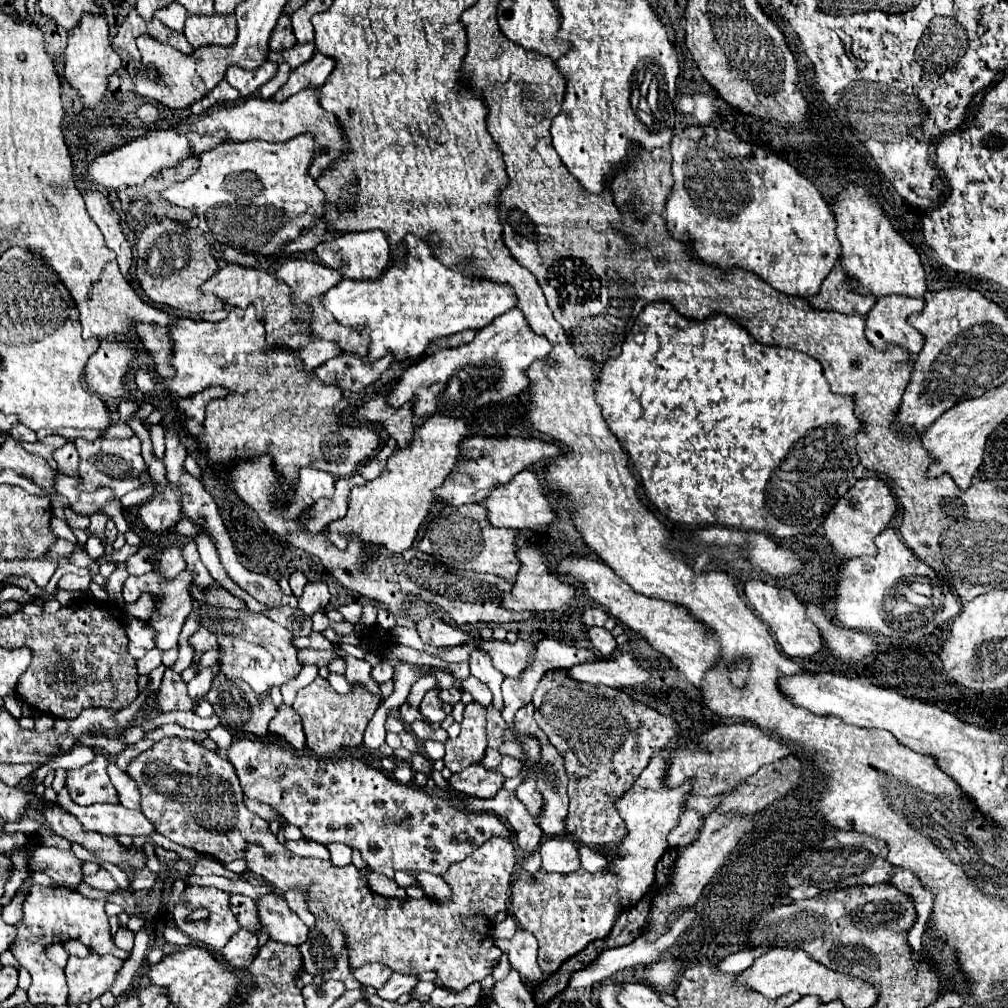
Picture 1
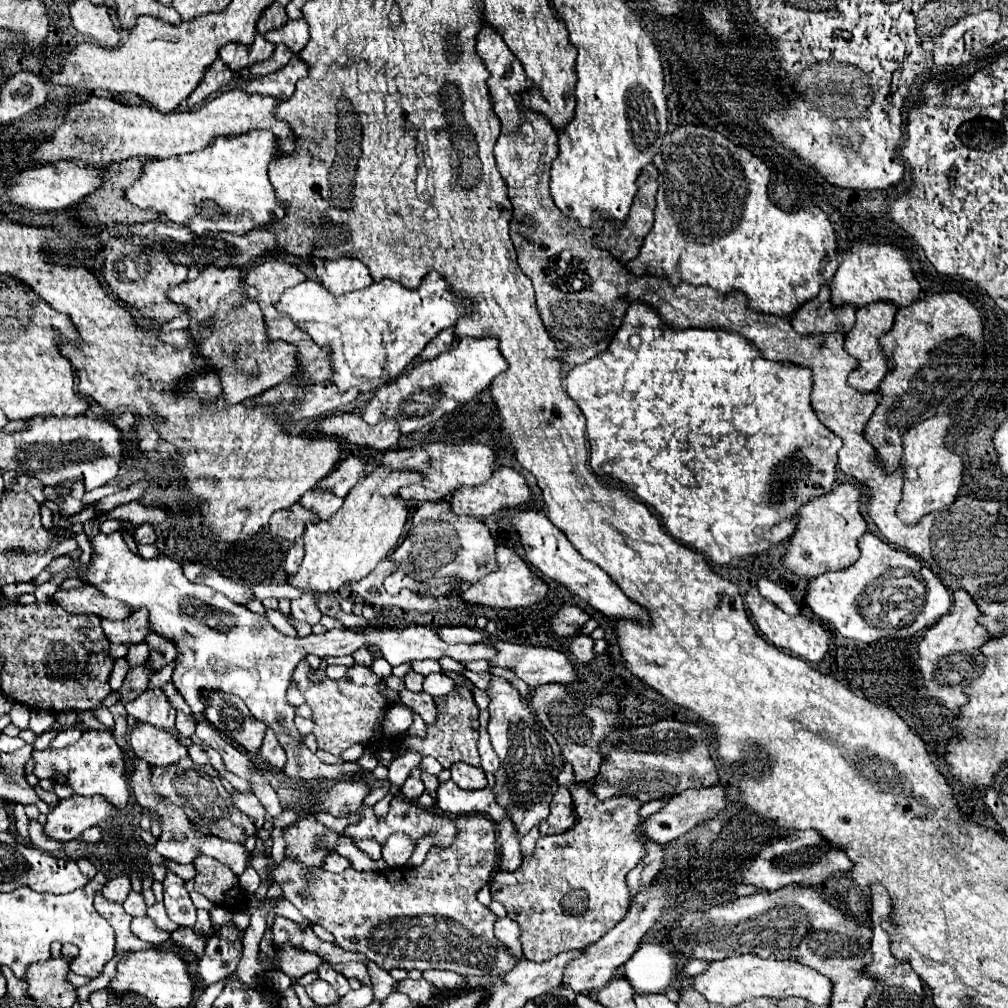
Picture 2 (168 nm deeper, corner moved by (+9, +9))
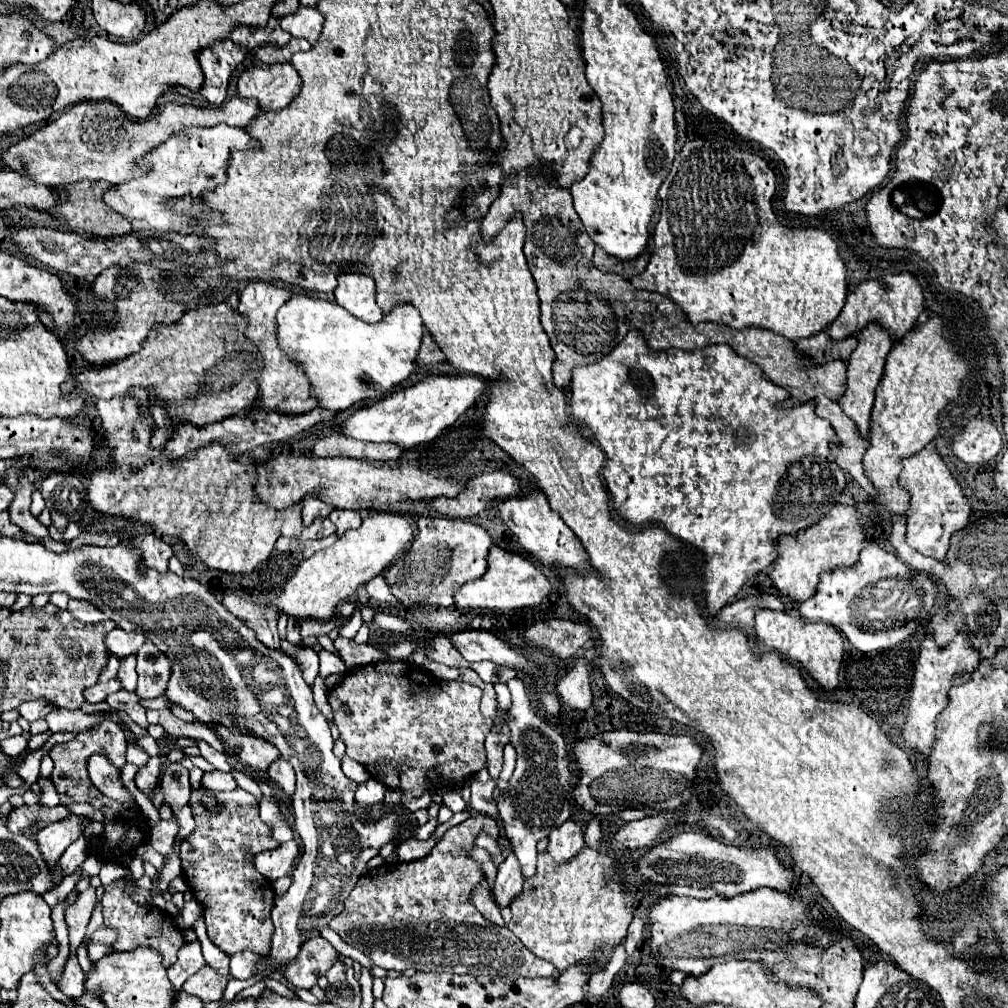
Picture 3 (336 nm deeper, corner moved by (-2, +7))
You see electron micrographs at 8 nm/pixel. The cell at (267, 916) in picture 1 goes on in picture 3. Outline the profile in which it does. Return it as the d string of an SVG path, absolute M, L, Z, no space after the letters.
M321 936L311 938L301 944L297 958L287 966L285 978L295 988L313 988L317 978L323 976L335 962L339 960L339 952Z

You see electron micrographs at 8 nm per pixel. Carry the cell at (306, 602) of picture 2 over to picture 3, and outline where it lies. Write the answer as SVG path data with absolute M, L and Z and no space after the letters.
M305 618L303 622L299 622L299 628L301 628L301 636L307 638L307 636L329 634L335 628L335 622L331 622L331 620L311 620L311 618Z

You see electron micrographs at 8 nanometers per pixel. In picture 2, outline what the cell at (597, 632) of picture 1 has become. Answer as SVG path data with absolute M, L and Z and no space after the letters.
M578 634L578 636L572 638L570 654L572 654L576 666L586 666L586 664L594 658L594 650L592 650L592 646L594 646L594 640L592 640L590 636L582 636L582 634Z

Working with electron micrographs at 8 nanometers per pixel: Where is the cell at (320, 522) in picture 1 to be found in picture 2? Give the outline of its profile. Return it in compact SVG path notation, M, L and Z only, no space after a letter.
M294 504L290 510L278 510L272 514L270 518L270 532L274 536L280 536L284 540L290 540L290 542L296 542L302 538L304 530L306 530L306 524L308 522L314 522L316 520L316 514L302 508L300 504Z

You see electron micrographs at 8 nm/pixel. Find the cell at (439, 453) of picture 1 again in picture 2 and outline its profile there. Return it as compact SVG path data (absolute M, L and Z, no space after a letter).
M376 466L364 480L360 480L346 496L342 508L326 522L308 524L304 532L306 556L296 574L288 576L286 584L312 594L326 594L338 590L346 582L368 576L376 564L392 554L402 536L408 510L398 498L398 488L420 482L418 472L394 472Z

